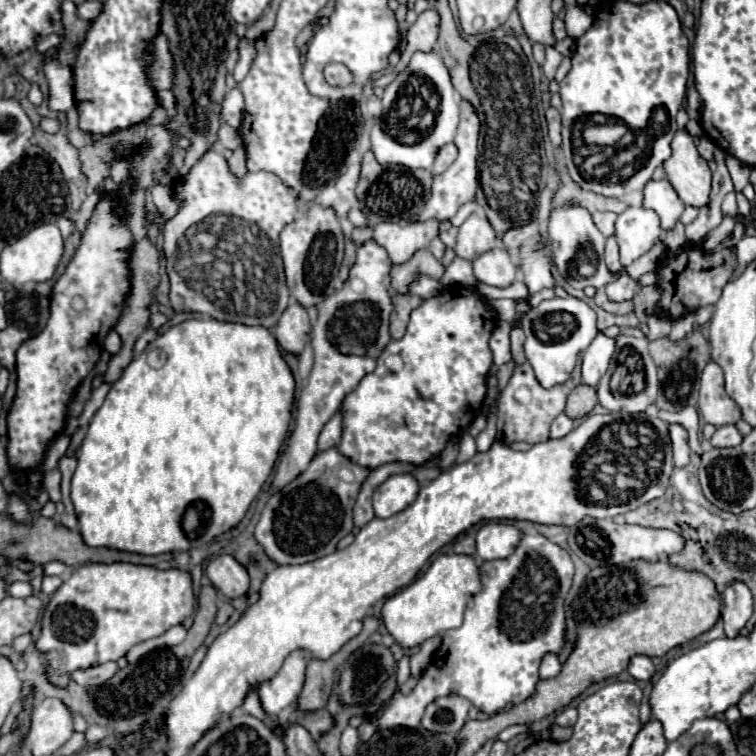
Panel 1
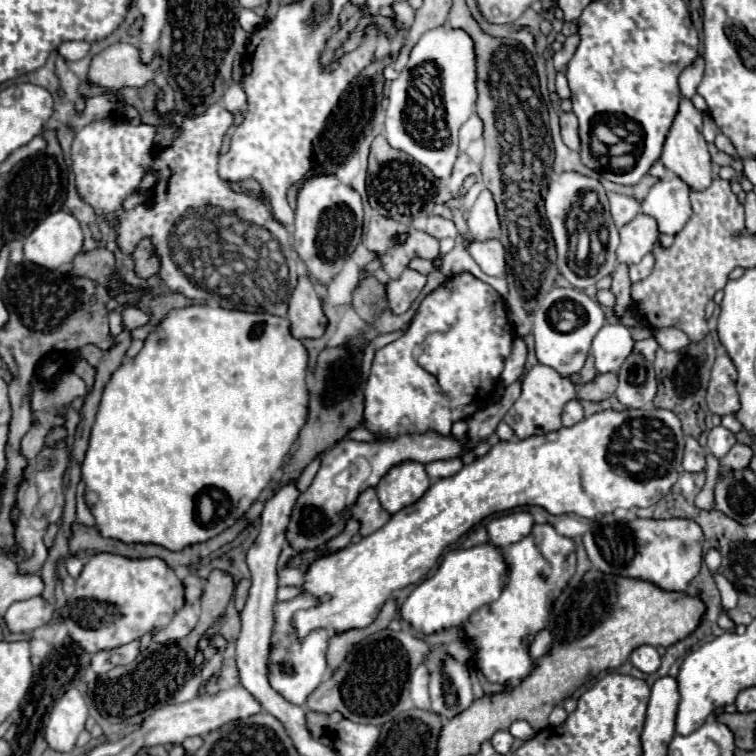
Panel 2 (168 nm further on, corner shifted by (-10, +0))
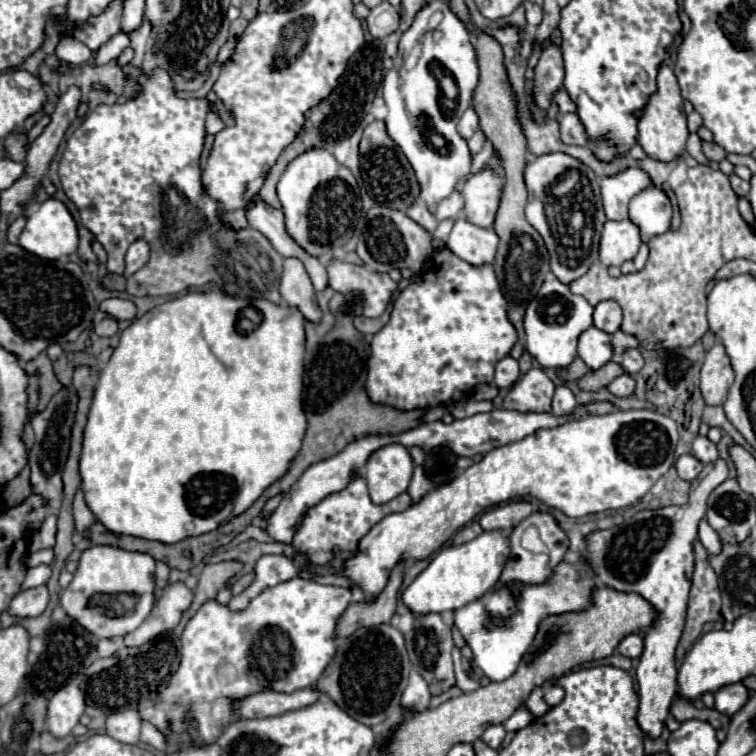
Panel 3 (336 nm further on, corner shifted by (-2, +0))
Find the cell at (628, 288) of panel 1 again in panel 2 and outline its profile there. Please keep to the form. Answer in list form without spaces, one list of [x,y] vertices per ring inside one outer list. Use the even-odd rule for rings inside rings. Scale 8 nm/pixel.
[[[647,254],[639,264],[633,264],[633,266],[629,266],[629,274],[631,274],[631,282],[639,282],[639,280],[643,280],[643,278],[647,278],[649,274],[651,274],[651,270],[653,270],[653,262],[655,262],[655,258],[653,258],[653,254]]]

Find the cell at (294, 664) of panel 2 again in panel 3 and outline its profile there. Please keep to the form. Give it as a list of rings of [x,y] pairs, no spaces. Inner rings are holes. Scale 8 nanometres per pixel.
[[[293,578],[275,588],[267,588],[263,594],[251,600],[247,610],[237,614],[229,612],[227,606],[219,606],[215,600],[203,604],[195,618],[189,620],[181,636],[183,658],[179,670],[173,674],[167,690],[159,694],[157,702],[141,712],[141,718],[155,724],[163,734],[167,734],[169,752],[175,752],[189,742],[187,734],[183,732],[183,714],[187,708],[191,708],[191,714],[199,724],[199,734],[195,742],[215,742],[223,726],[237,720],[237,716],[231,712],[231,700],[237,702],[261,690],[291,694],[317,682],[319,674],[327,668],[327,662],[335,654],[335,622],[339,620],[339,614],[343,614],[343,610],[351,604],[351,600],[353,594],[349,588],[321,586],[311,580]]]

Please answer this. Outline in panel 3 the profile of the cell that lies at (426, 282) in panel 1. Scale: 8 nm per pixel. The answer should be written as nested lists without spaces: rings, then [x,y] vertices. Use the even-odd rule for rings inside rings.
[[[329,260],[327,272],[333,290],[341,294],[359,292],[363,296],[363,316],[367,318],[379,318],[397,290],[397,282],[389,274],[369,272],[365,266]]]

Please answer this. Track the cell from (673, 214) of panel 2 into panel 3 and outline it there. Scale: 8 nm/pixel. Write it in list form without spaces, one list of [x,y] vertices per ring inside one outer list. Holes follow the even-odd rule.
[[[649,186],[629,202],[629,218],[639,226],[643,242],[669,230],[673,216],[673,204],[665,190]]]

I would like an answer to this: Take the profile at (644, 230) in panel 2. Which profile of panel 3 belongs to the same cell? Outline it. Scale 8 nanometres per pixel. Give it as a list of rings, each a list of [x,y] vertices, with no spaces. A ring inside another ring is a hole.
[[[631,220],[621,222],[605,222],[601,246],[599,246],[599,260],[605,266],[621,266],[623,262],[631,260],[641,246],[641,232],[639,226]]]

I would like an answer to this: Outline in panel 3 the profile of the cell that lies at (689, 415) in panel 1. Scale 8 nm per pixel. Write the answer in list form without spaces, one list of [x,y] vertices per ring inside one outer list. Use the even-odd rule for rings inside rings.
[[[705,518],[699,522],[699,540],[701,540],[701,544],[707,548],[709,554],[719,554],[719,550],[721,550],[721,538],[719,538],[719,534],[709,526],[709,522],[707,522]]]

